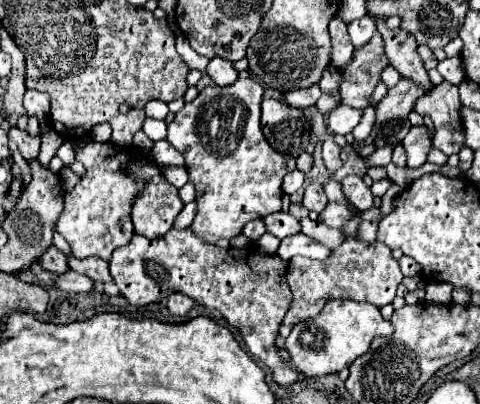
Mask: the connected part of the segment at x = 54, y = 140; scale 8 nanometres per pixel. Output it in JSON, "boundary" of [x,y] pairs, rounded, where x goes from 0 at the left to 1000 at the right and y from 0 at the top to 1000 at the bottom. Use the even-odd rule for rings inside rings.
{"boundary":[[[108,317],[85,334],[85,364],[77,396],[85,408],[100,416],[102,401],[117,384],[117,374],[131,354],[133,344]]]}

